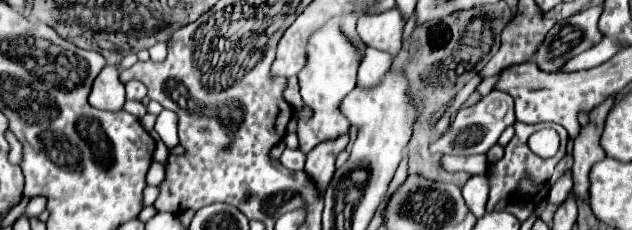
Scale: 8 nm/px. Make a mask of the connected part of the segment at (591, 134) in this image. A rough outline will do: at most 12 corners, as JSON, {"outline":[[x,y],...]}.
{"outline":[[609,98],[589,114],[573,148],[573,194],[589,202],[589,172],[601,148]]}

